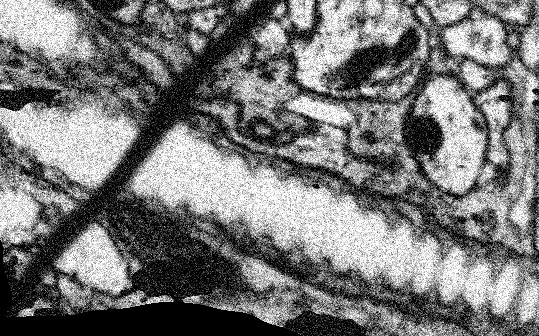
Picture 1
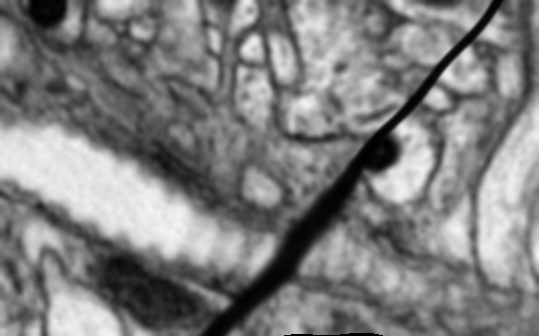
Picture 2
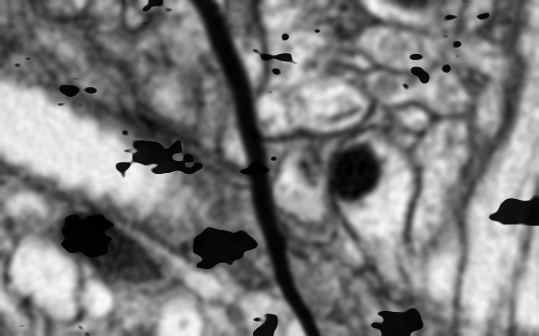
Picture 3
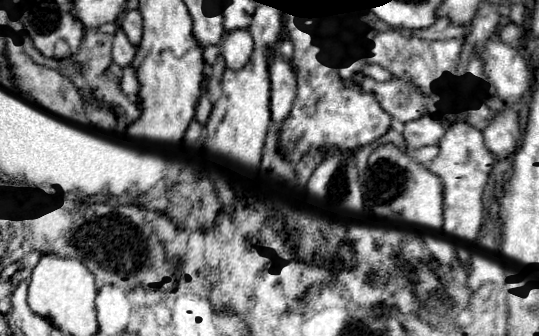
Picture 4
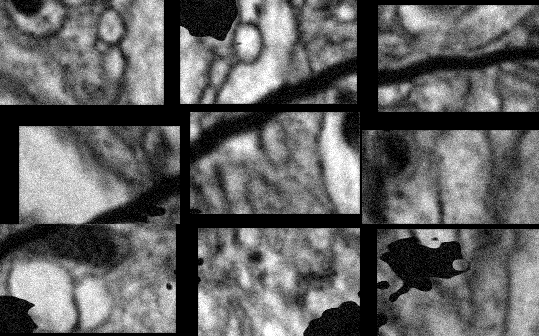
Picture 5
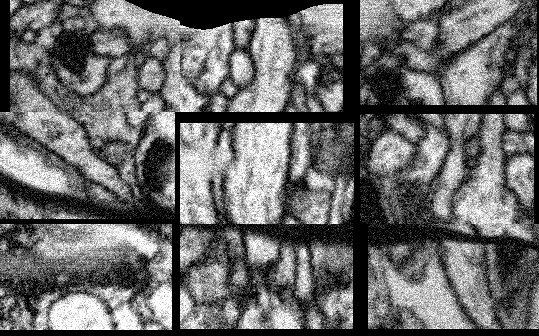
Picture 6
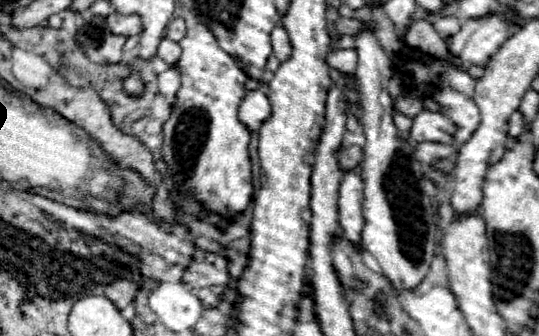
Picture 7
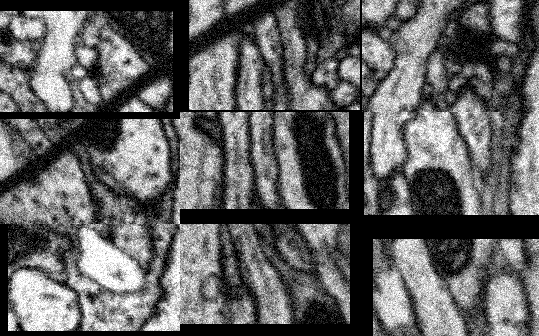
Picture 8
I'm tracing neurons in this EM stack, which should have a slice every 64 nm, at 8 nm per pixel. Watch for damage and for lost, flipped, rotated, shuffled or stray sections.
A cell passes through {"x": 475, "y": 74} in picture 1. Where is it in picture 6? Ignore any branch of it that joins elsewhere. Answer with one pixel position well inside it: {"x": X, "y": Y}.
{"x": 433, "y": 151}

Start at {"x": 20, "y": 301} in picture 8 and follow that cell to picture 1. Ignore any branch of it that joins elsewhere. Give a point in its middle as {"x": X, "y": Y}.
{"x": 82, "y": 248}

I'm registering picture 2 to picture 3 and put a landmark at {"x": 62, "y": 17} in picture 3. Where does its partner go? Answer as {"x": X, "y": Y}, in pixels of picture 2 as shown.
{"x": 62, "y": 48}

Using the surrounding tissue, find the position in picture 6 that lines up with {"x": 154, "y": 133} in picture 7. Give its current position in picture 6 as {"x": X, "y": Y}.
{"x": 124, "y": 167}

